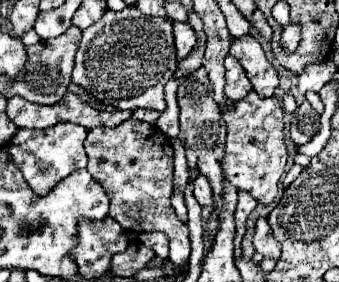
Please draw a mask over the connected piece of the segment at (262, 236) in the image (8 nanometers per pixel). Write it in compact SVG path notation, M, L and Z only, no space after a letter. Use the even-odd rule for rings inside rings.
M260 218L256 222L256 234L254 234L252 242L254 242L254 250L258 254L262 254L264 258L272 258L272 260L280 258L280 244L278 244L278 240L274 240L266 218Z

